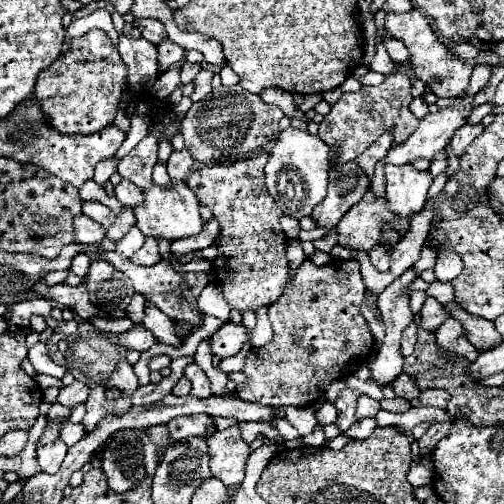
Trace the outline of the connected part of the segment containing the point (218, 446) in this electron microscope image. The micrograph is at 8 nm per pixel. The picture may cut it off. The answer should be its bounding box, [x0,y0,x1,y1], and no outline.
[207,425,251,487]

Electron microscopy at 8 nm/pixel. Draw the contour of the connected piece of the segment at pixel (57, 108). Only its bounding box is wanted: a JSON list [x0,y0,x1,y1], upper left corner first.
[35,29,127,135]

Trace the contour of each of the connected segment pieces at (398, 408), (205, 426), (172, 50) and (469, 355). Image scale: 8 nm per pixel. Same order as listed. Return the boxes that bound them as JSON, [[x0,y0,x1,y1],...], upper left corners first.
[[381,397,411,413],[167,415,215,441],[157,39,185,71],[437,317,479,361]]

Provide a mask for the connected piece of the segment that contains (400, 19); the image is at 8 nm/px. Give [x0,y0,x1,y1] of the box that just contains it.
[385,9,473,97]

